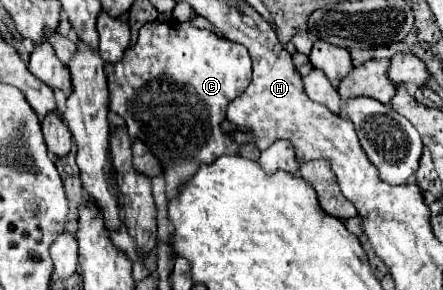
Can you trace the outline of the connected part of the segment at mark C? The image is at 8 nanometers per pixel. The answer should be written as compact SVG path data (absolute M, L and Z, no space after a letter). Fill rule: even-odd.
M151 21L139 29L139 39L125 51L119 63L105 63L109 83L109 109L115 111L127 123L127 133L133 139L143 141L159 159L165 175L167 201L175 199L181 187L197 173L199 165L211 163L225 153L237 153L239 143L231 135L223 133L221 123L225 119L227 105L239 97L251 81L251 59L243 45L229 39L219 39L207 29L197 29L191 23Z

